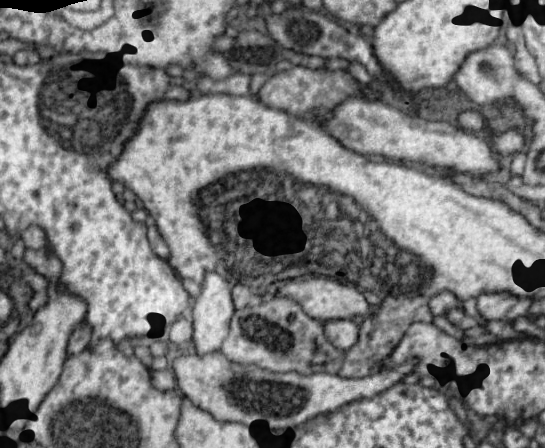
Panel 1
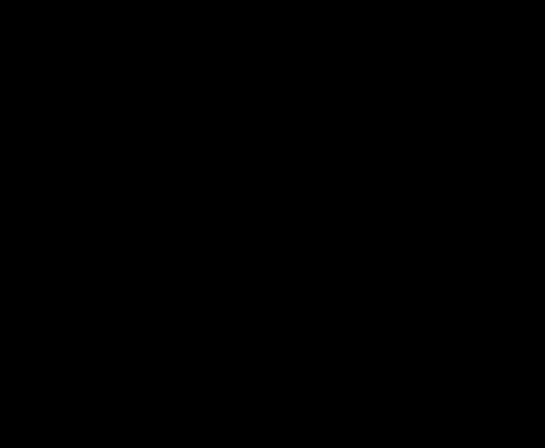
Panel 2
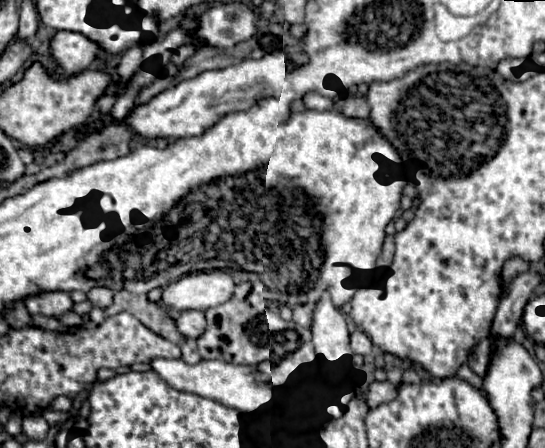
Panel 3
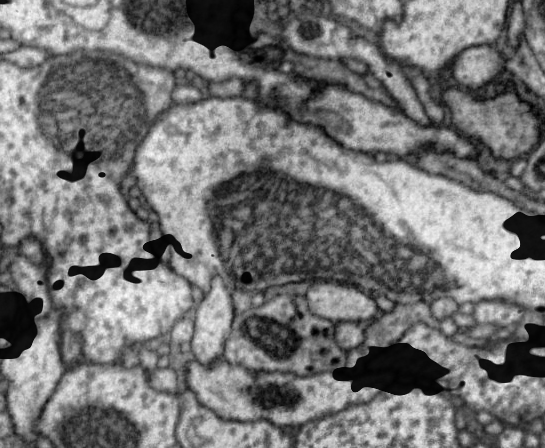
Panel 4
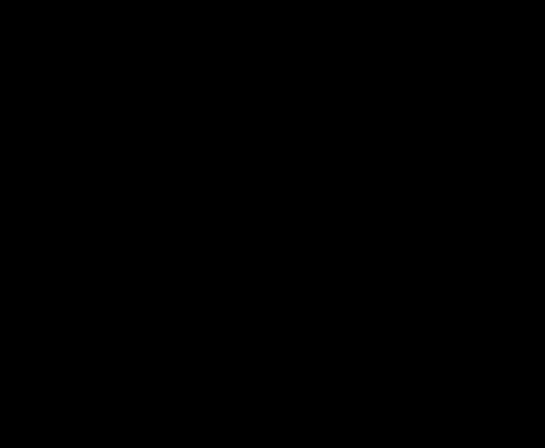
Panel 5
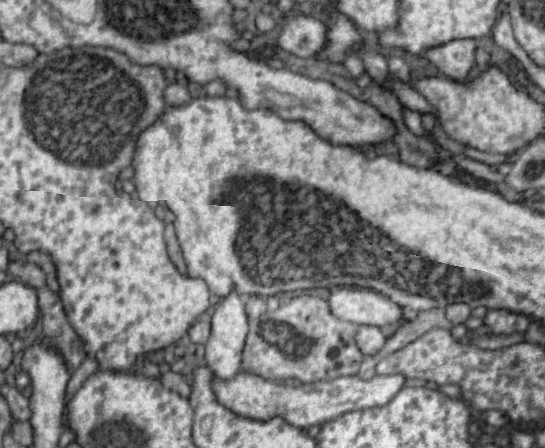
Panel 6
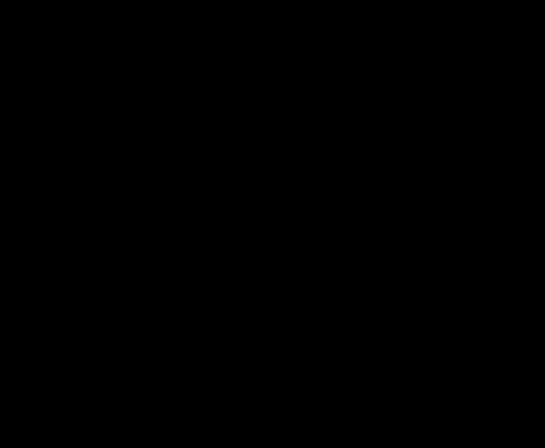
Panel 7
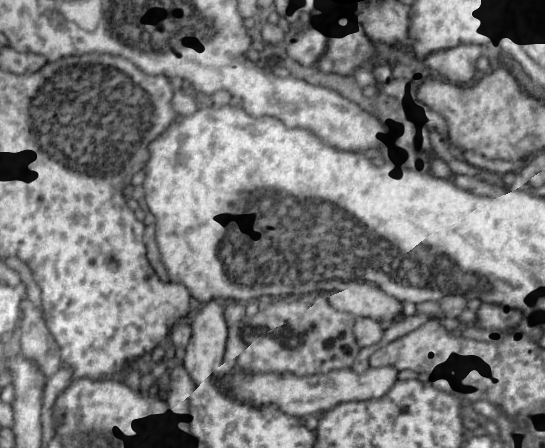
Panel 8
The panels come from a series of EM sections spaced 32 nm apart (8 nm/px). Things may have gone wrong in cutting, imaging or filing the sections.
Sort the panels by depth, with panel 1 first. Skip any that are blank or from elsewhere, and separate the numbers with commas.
1, 4, 3, 6, 8

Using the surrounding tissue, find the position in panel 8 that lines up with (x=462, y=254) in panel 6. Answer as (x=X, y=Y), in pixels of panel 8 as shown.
(x=483, y=250)

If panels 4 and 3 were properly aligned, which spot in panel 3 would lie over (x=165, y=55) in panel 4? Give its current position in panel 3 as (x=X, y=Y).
(x=379, y=68)

